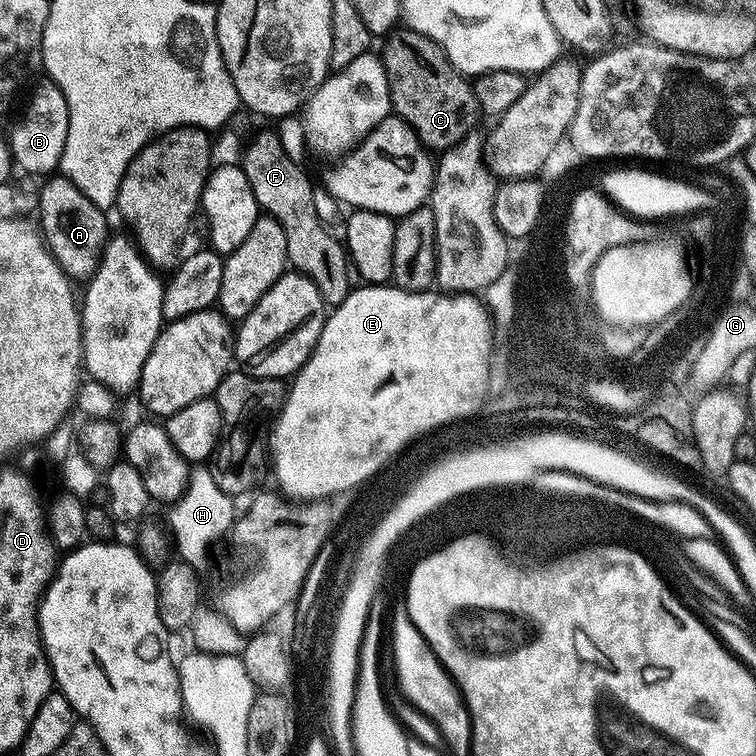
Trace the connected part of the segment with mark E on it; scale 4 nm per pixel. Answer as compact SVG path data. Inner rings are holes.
M356 286L353 287L352 291L348 293L346 299L338 305L335 305L327 313L324 329L322 334L318 338L318 342L314 346L314 350L310 354L310 358L306 363L300 367L300 371L296 373L295 376L291 377L290 387L287 389L284 398L284 407L280 409L274 423L270 428L270 464L271 467L276 467L276 480L280 483L279 489L286 494L304 499L317 501L322 500L326 496L330 496L338 491L344 491L347 488L355 489L364 480L370 479L376 475L382 468L385 467L393 458L399 457L401 453L405 450L404 444L408 444L411 440L416 440L419 438L423 432L432 432L435 428L440 428L443 424L452 424L456 422L464 422L468 420L468 417L464 415L465 410L468 410L471 414L477 411L474 406L474 401L480 400L480 393L482 391L482 374L484 369L489 366L489 360L492 357L492 347L493 347L493 319L483 303L475 295L472 294L449 294L443 290L429 290L426 292L407 292L401 288L395 286Z

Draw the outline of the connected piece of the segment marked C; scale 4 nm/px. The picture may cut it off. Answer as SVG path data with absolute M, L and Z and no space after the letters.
M409 28L393 31L384 43L380 57L390 86L393 113L415 129L425 148L446 151L473 131L480 116L475 89L446 58L441 45Z

